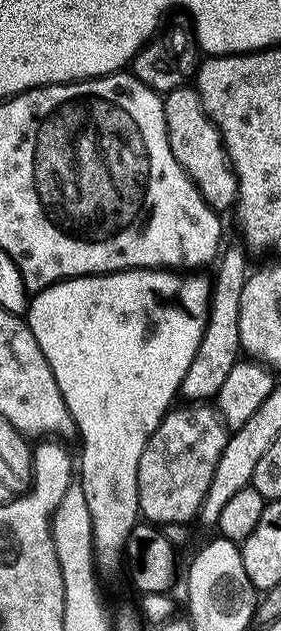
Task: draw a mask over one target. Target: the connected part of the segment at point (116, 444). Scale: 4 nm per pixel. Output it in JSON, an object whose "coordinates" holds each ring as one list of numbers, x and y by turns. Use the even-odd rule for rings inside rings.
{"coordinates":[[125,270,102,276,88,276,86,278,69,278,66,282,58,282,48,290,38,291,29,302,29,325,33,336,37,336,37,344,41,344,41,352,49,360,53,368,53,376,65,396,65,404,75,421,78,437,83,437,83,462,81,458,81,481,85,488,85,500,89,500,89,516,93,516,95,529,95,561,98,569,104,575,122,571,125,566,125,551,129,536,134,532,140,521,139,513,139,465,141,456,157,428,172,409,171,401,180,397,183,381,199,354,201,340,205,336,207,318,211,315,211,291,213,282,210,277,184,276,179,272,169,270]]}

